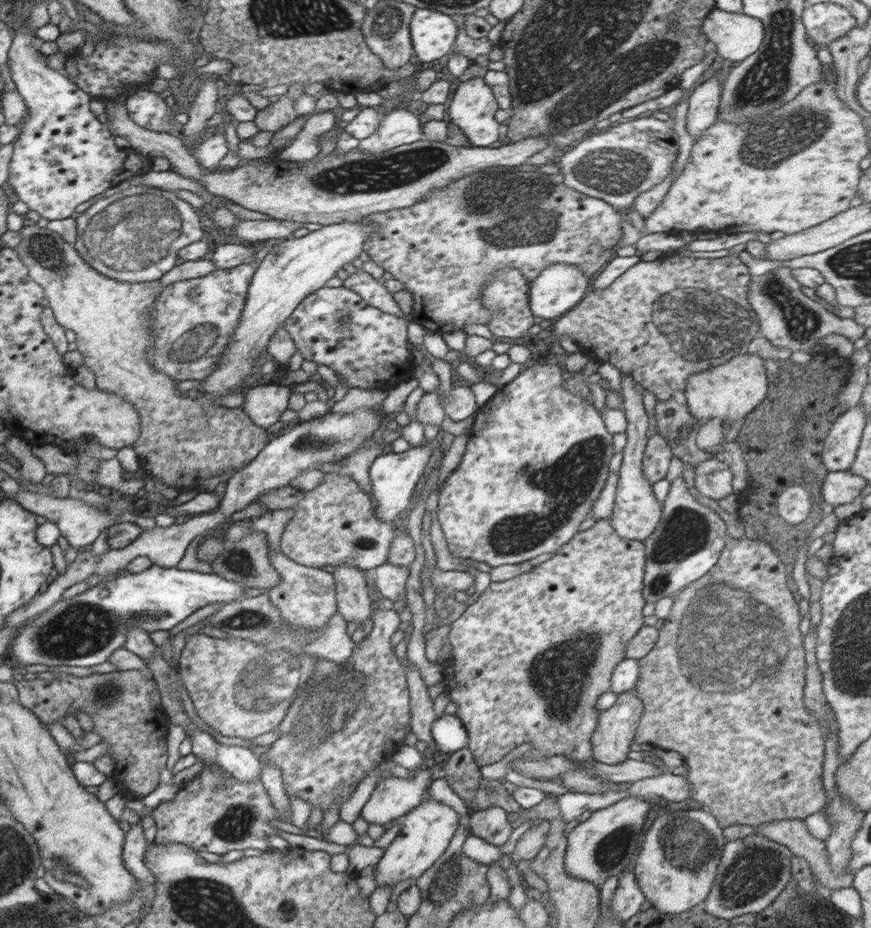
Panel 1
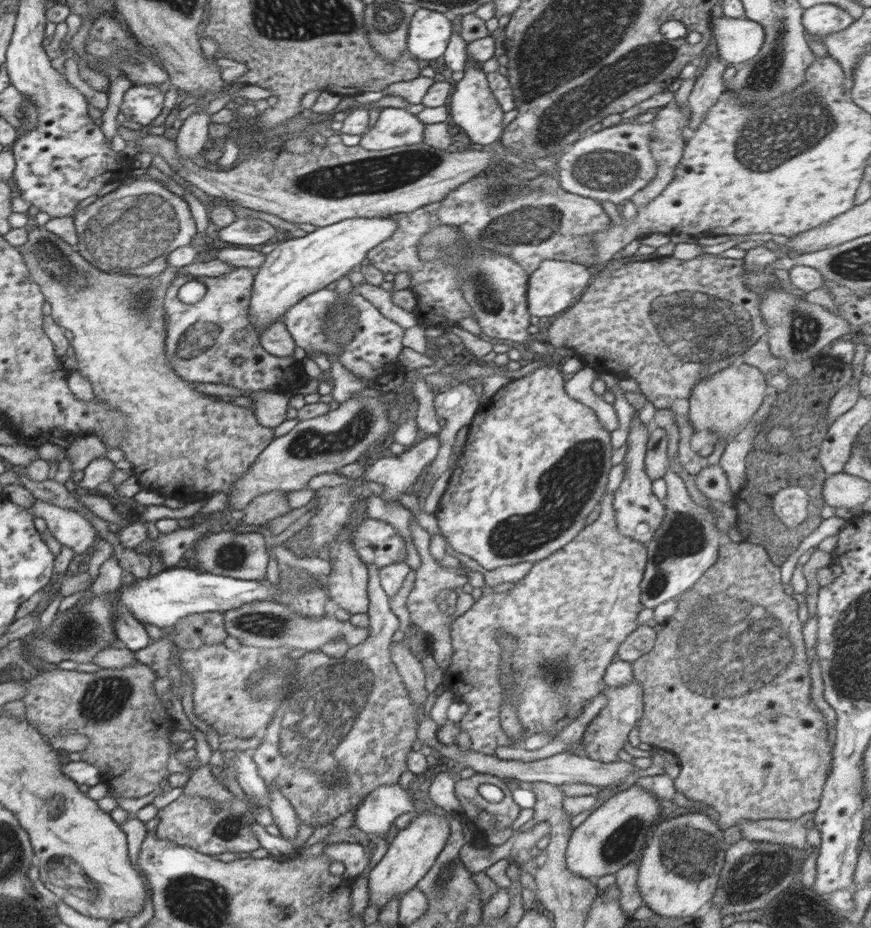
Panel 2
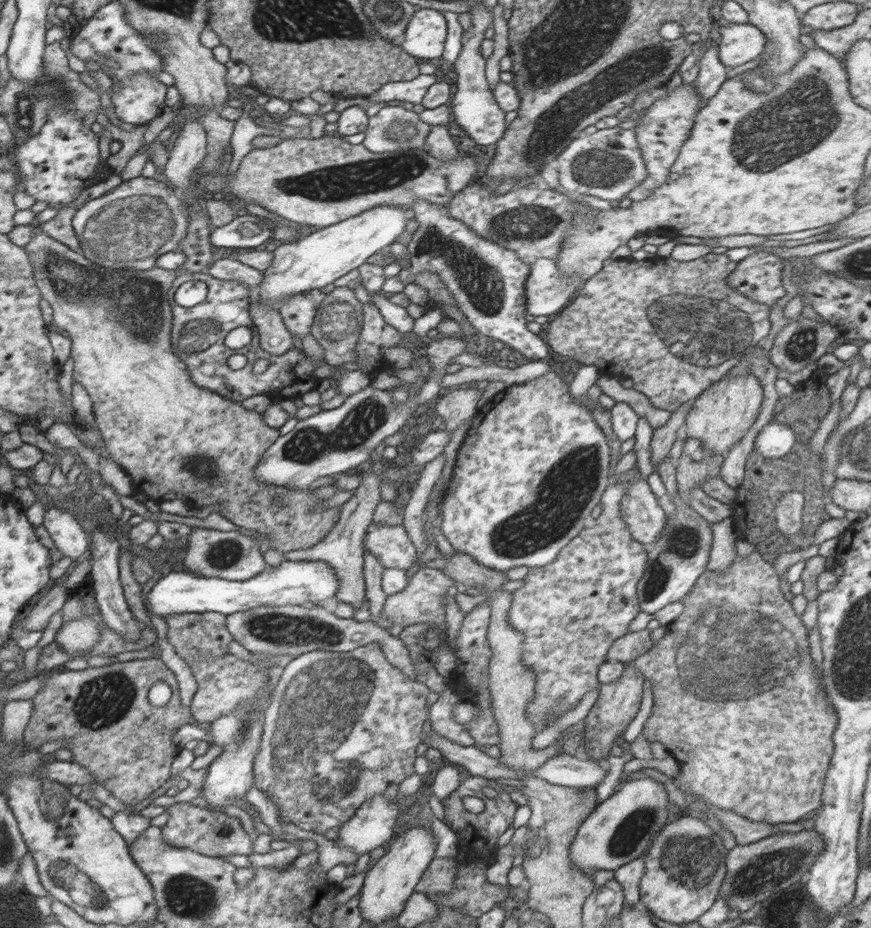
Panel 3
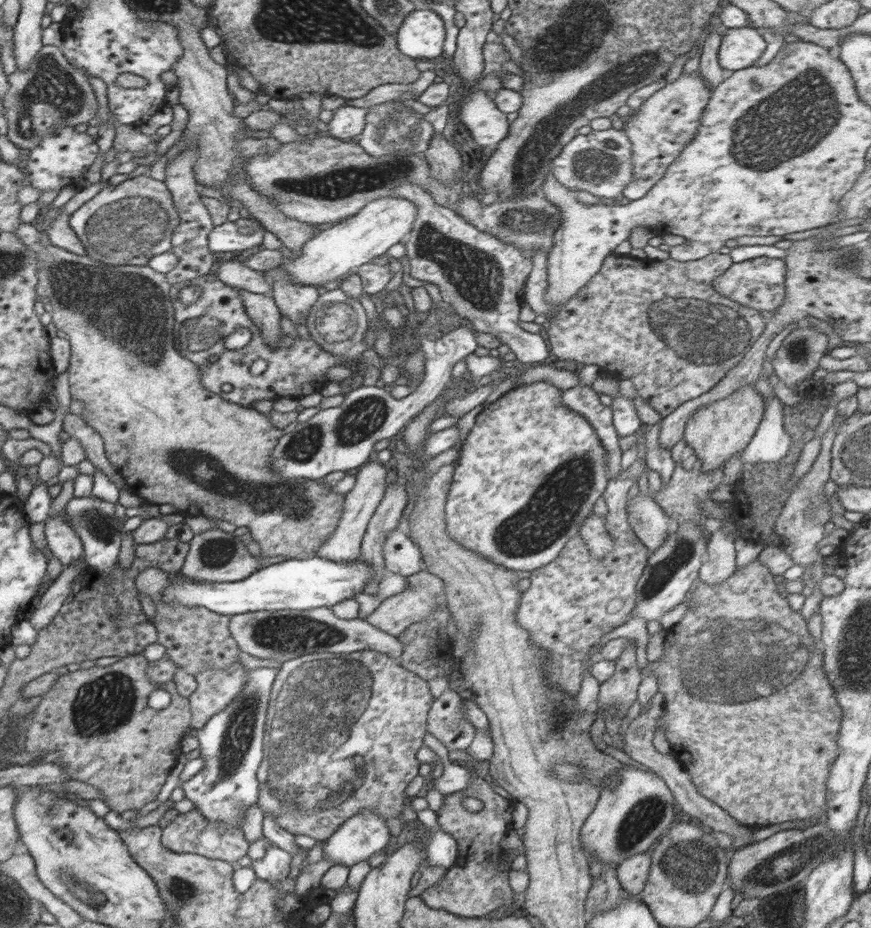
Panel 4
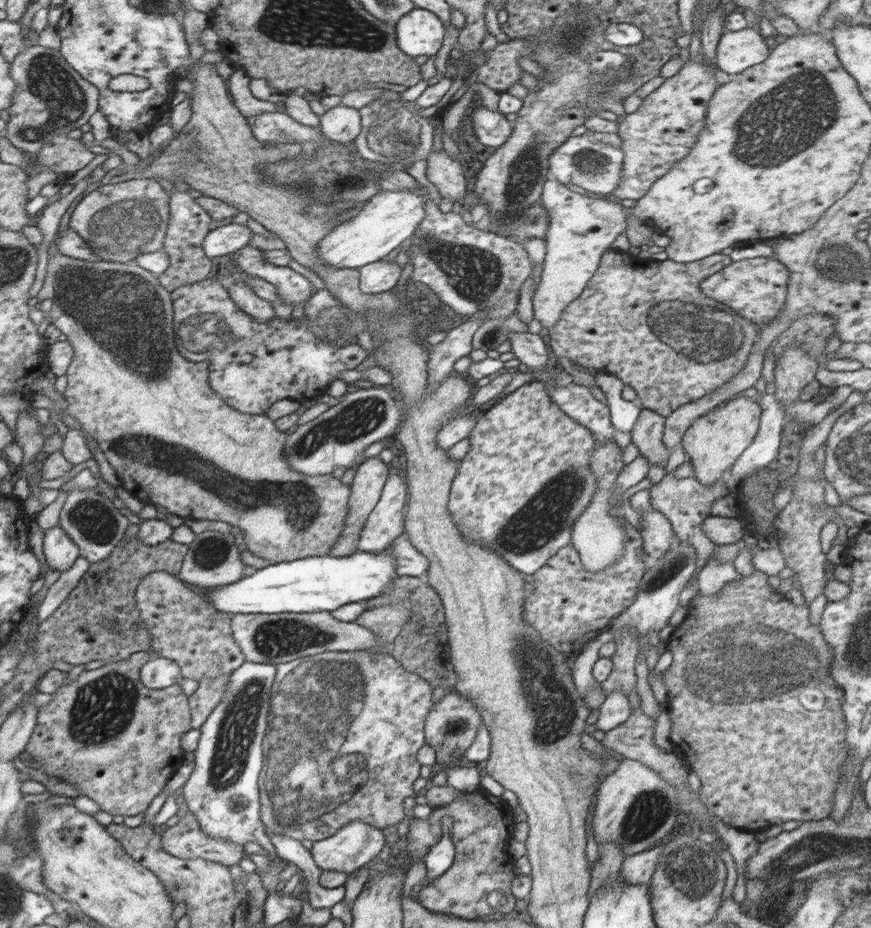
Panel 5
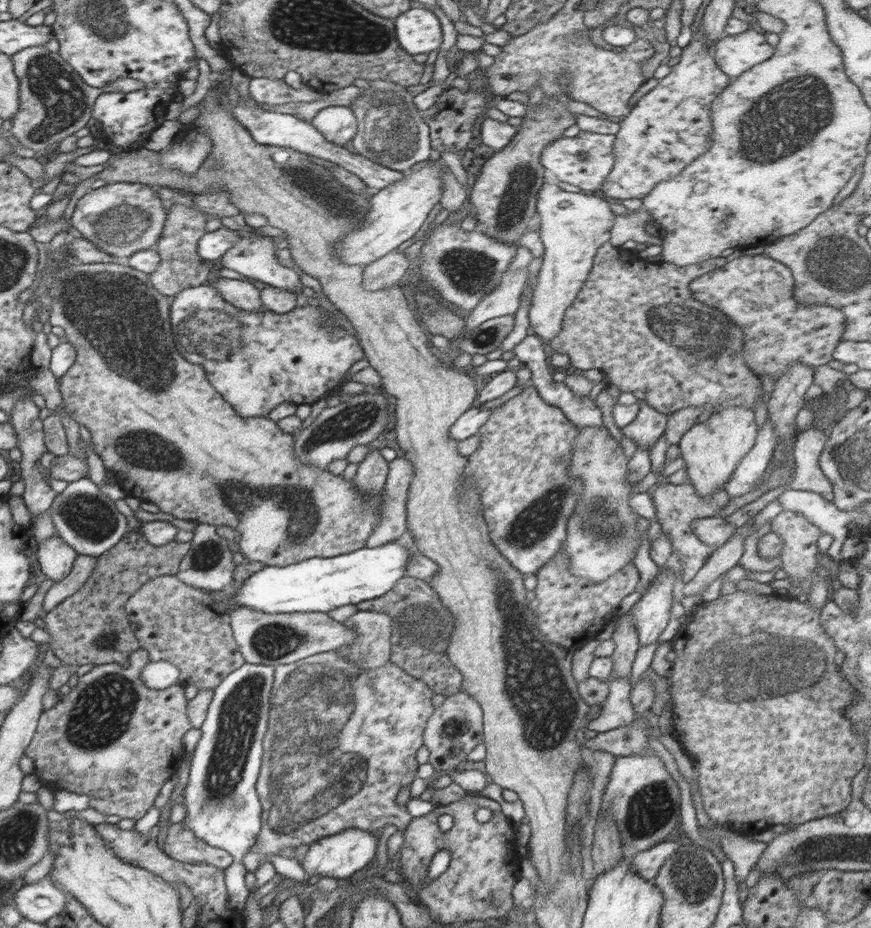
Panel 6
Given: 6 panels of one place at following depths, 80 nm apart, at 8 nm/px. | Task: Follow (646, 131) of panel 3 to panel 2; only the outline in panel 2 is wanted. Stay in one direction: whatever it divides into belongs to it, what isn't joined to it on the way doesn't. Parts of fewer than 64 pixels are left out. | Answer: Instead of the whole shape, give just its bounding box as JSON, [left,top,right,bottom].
[632,103,691,207]

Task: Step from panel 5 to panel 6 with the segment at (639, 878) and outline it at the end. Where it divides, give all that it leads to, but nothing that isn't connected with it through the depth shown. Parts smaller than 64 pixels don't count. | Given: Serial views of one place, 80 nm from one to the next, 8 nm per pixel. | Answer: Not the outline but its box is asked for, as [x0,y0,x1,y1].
[632,841,678,880]

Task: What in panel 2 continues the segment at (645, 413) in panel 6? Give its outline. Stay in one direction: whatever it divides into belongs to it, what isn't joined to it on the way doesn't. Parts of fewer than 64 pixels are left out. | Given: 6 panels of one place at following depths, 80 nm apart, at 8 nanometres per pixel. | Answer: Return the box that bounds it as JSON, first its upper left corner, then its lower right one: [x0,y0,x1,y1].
[641,468,725,609]

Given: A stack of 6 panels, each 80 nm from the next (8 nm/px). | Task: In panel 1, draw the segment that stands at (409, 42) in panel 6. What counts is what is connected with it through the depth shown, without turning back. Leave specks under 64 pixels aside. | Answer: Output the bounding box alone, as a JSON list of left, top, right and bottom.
[411,8,458,63]

